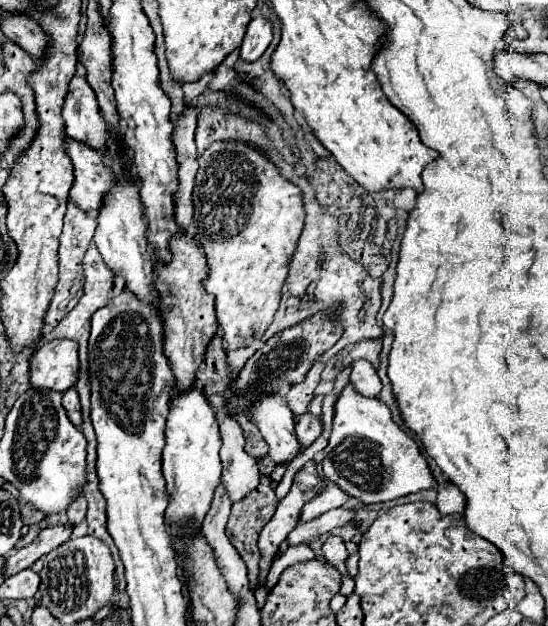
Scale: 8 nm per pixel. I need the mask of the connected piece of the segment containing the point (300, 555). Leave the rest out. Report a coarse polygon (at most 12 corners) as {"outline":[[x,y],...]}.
{"outline":[[289,546],[273,562],[267,588],[277,584],[283,570],[315,560],[311,546]]}

